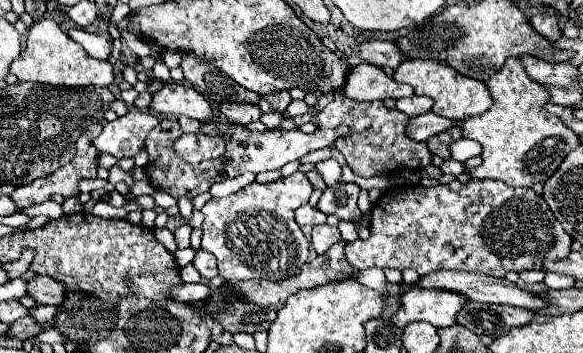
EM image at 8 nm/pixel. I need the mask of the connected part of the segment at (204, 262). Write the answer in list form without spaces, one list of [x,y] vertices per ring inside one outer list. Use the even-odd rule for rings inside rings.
[[[203,249],[195,253],[193,263],[195,263],[195,267],[199,269],[199,273],[201,273],[203,279],[213,279],[213,277],[219,275],[219,271],[217,271],[217,263],[215,263],[213,255],[207,253],[207,251],[203,251]]]

